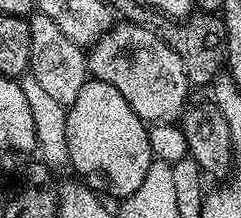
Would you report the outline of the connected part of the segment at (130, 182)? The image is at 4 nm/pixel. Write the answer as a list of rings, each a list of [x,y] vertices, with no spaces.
[[[92,77],[86,78],[79,97],[67,108],[67,145],[69,163],[81,174],[80,182],[105,197],[135,193],[155,159],[148,130],[131,105],[127,105],[123,93],[115,85]]]

